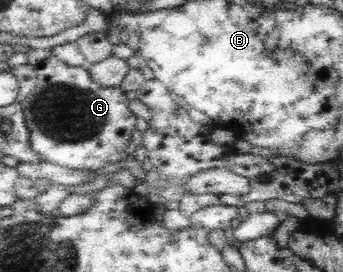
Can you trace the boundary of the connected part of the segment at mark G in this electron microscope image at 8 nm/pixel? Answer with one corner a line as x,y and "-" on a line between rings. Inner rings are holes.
36,48
27,50
27,65
35,67
38,76
36,87
22,101
24,116
29,128
29,143
41,161
55,163
63,167
79,170
98,170
117,163
133,154
137,138
137,115
129,109
126,91
119,87
98,85
87,68
72,67
59,60
52,49

